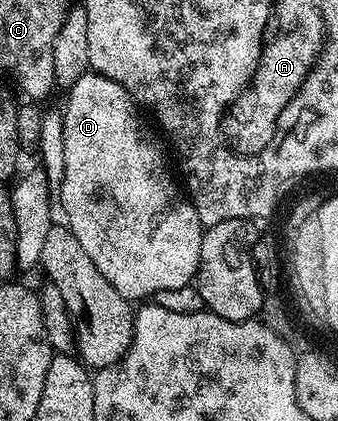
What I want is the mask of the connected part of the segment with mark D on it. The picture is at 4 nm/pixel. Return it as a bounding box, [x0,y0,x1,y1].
[58,70,205,302]

